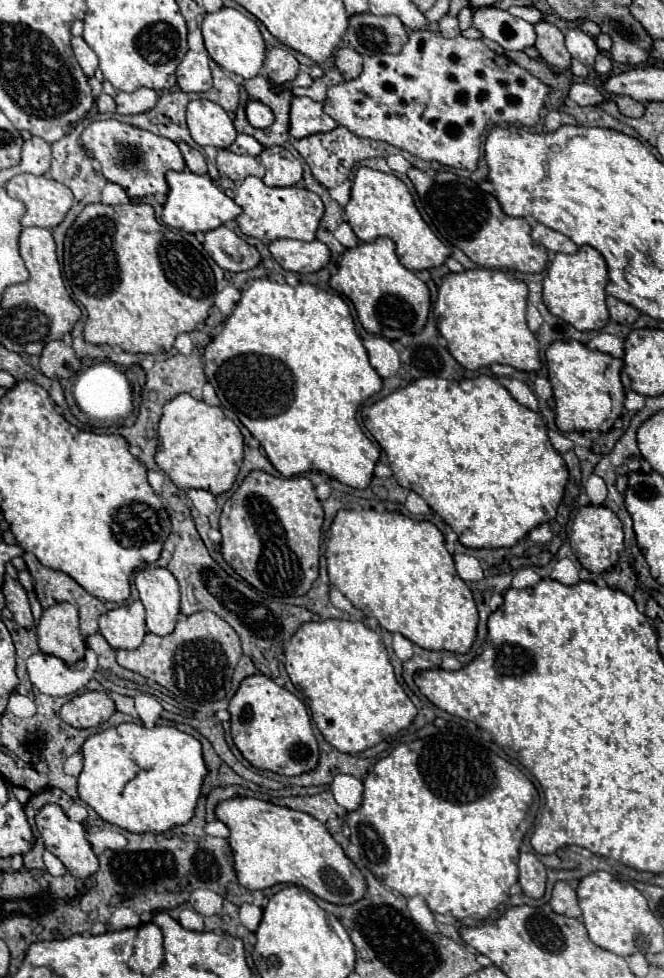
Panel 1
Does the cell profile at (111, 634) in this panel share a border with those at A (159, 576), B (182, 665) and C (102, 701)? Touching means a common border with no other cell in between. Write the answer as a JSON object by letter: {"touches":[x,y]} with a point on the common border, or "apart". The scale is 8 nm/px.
{"A":{"touches":[144,612]},"B":{"touches":[136,647]},"C":"apart"}

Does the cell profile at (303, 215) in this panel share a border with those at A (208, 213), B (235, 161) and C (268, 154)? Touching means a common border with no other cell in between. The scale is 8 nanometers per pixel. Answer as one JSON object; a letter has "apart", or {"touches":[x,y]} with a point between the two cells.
{"A":{"touches":[239,207]},"B":{"touches":[247,176]},"C":{"touches":[279,186]}}

